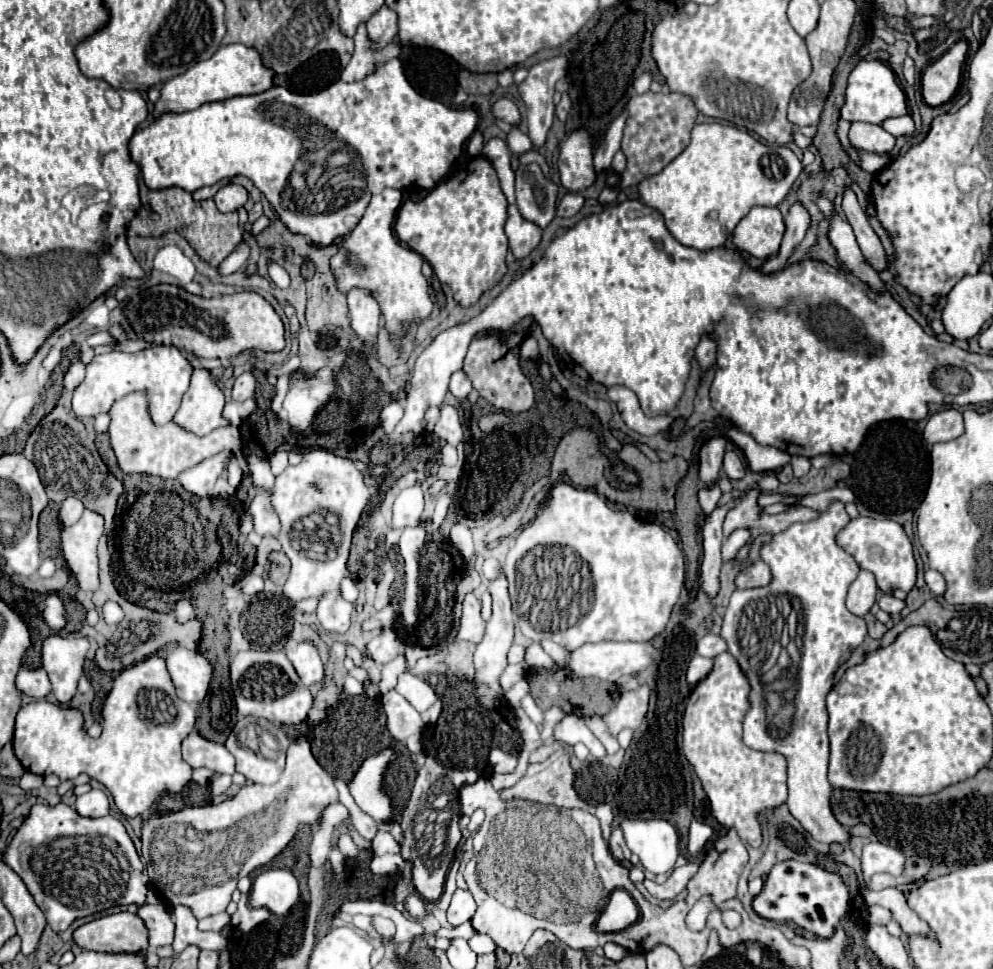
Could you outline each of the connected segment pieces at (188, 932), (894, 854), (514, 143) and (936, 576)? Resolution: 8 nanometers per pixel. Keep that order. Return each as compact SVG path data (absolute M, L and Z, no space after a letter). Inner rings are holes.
M185 905L173 907L173 917L175 917L175 941L173 949L175 953L181 953L187 945L197 945L199 949L215 949L223 951L227 941L221 935L209 935L197 929L197 919L193 917L191 909L185 909Z
M867 843L863 847L861 867L863 867L865 881L869 879L869 875L875 875L875 873L891 873L899 877L905 869L905 855L883 843Z
M513 125L511 131L507 133L507 145L509 145L509 149L511 149L513 157L515 157L515 155L519 155L519 153L529 151L533 143L529 141L529 137L527 137L527 135L517 127L517 125Z
M929 569L929 571L925 573L925 583L927 583L927 587L929 587L935 595L943 595L945 589L947 589L945 577L943 577L939 571L935 571L935 569Z

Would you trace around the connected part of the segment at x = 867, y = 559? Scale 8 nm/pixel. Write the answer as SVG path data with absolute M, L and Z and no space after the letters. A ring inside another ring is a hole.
M855 517L837 533L837 543L857 561L857 565L875 575L877 587L883 593L893 593L895 589L903 589L909 593L915 587L917 565L913 557L913 547L903 531L903 527L891 519L873 519L873 517Z

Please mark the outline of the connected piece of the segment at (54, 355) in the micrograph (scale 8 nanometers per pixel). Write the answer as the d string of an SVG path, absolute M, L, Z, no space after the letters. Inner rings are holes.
M52 348L44 359L42 365L49 372L52 373L56 366L59 364L62 358L62 353L59 349Z

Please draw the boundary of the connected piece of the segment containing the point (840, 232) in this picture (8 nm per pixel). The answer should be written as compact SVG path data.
M819 197L817 201L819 209L823 211L825 219L829 219L831 227L829 227L829 239L831 239L831 245L835 247L839 259L849 267L849 271L859 277L861 281L865 281L871 289L875 291L883 291L885 289L885 283L879 279L877 271L873 267L869 267L863 259L863 253L855 241L855 235L853 235L853 229L849 223L845 223L843 219L839 219L833 211L833 203L829 203L827 199Z

